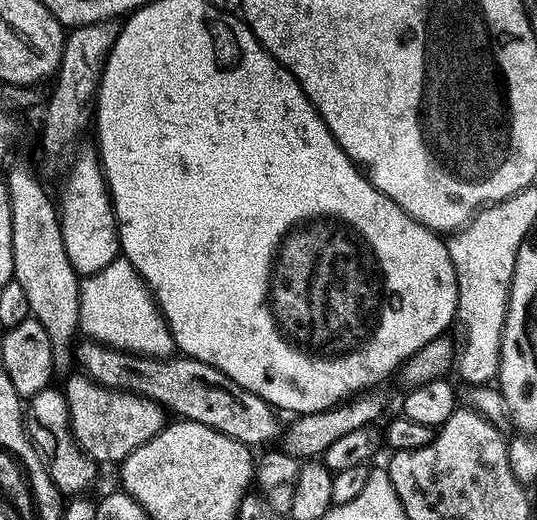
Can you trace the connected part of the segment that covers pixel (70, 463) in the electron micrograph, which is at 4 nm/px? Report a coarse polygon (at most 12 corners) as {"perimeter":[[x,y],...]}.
{"perimeter":[[59,387],[26,404],[26,431],[56,489],[80,494],[97,465]]}

